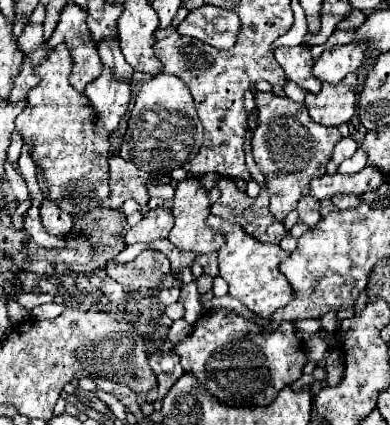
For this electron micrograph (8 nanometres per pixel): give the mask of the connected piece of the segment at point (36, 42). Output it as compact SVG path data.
M28 24L18 38L18 48L26 58L30 58L30 62L34 62L34 66L38 66L48 54L48 48L44 48L44 44L46 40L42 38L42 24Z

